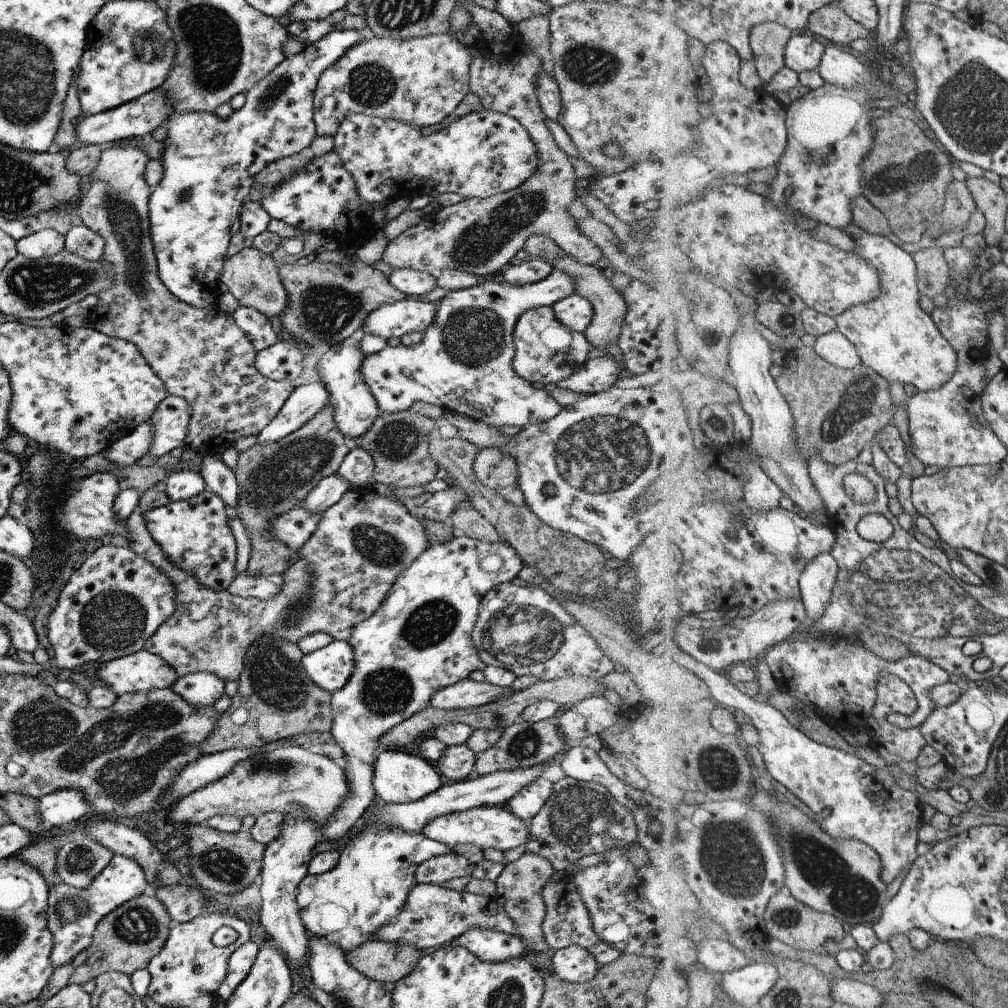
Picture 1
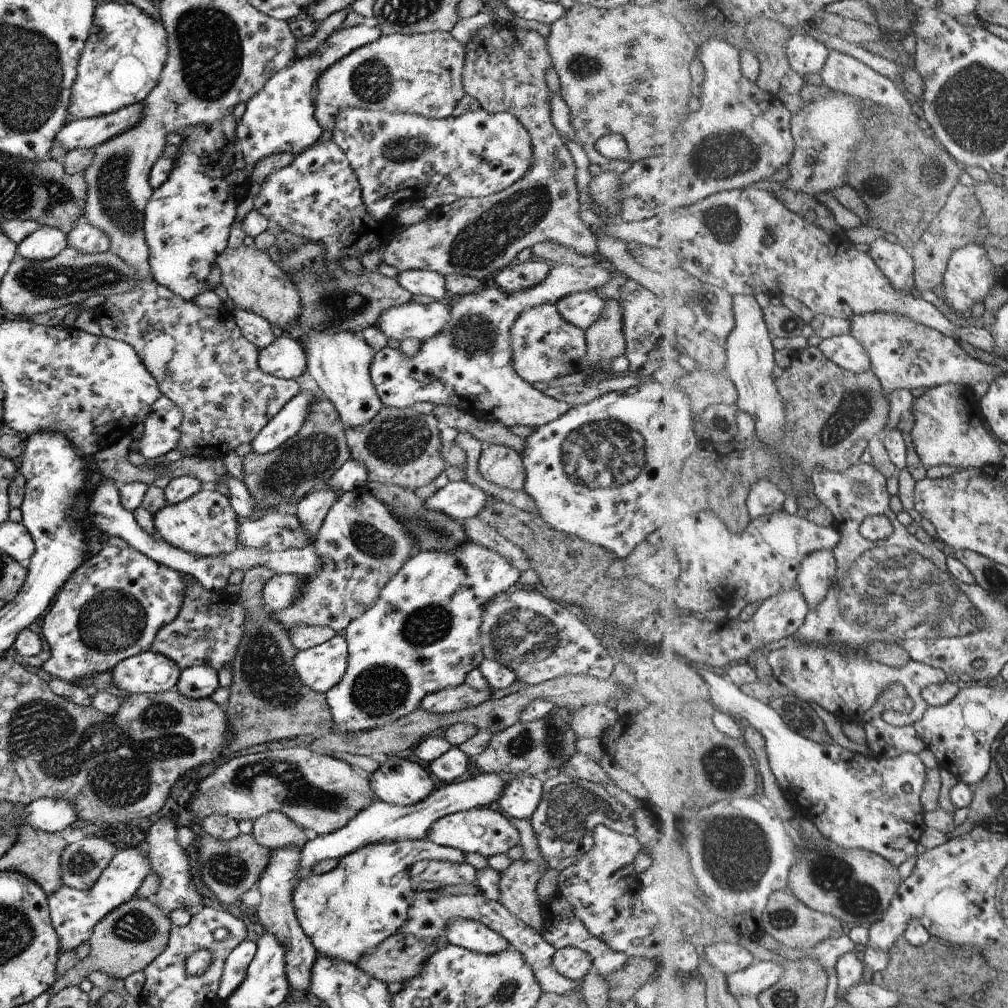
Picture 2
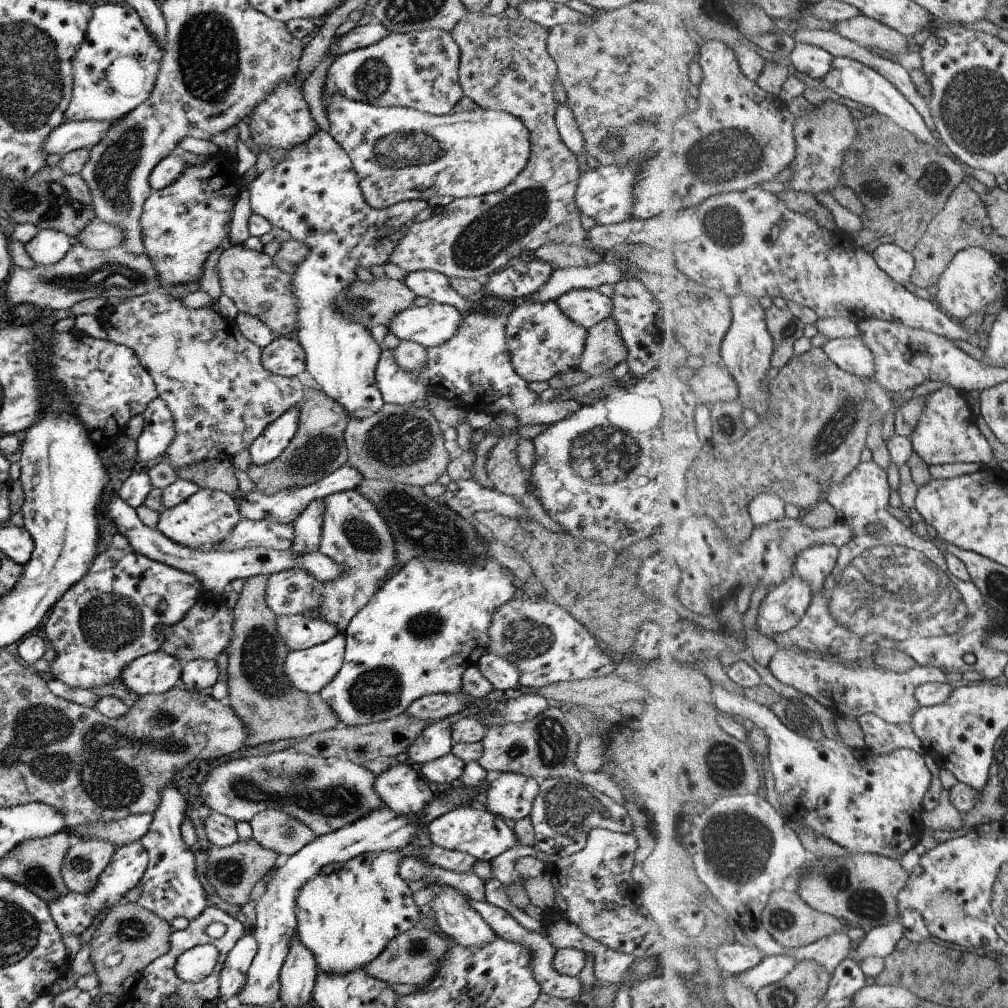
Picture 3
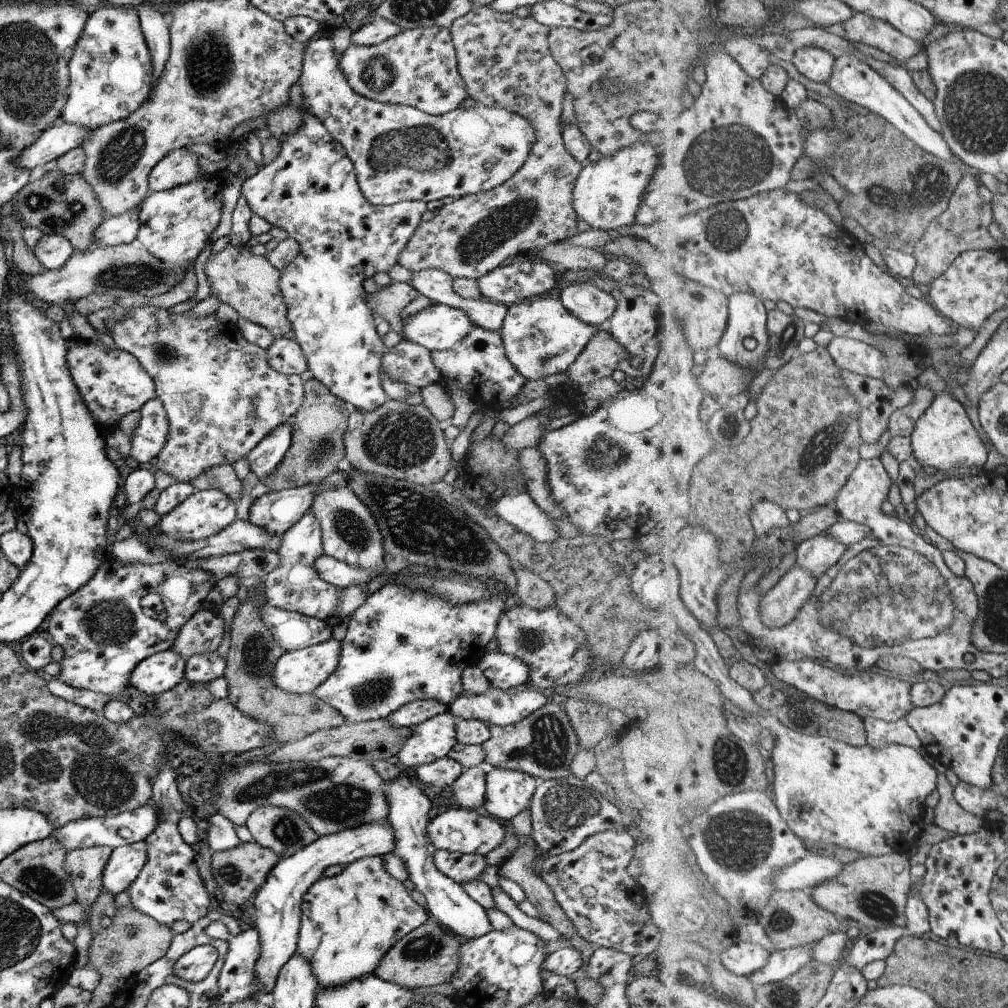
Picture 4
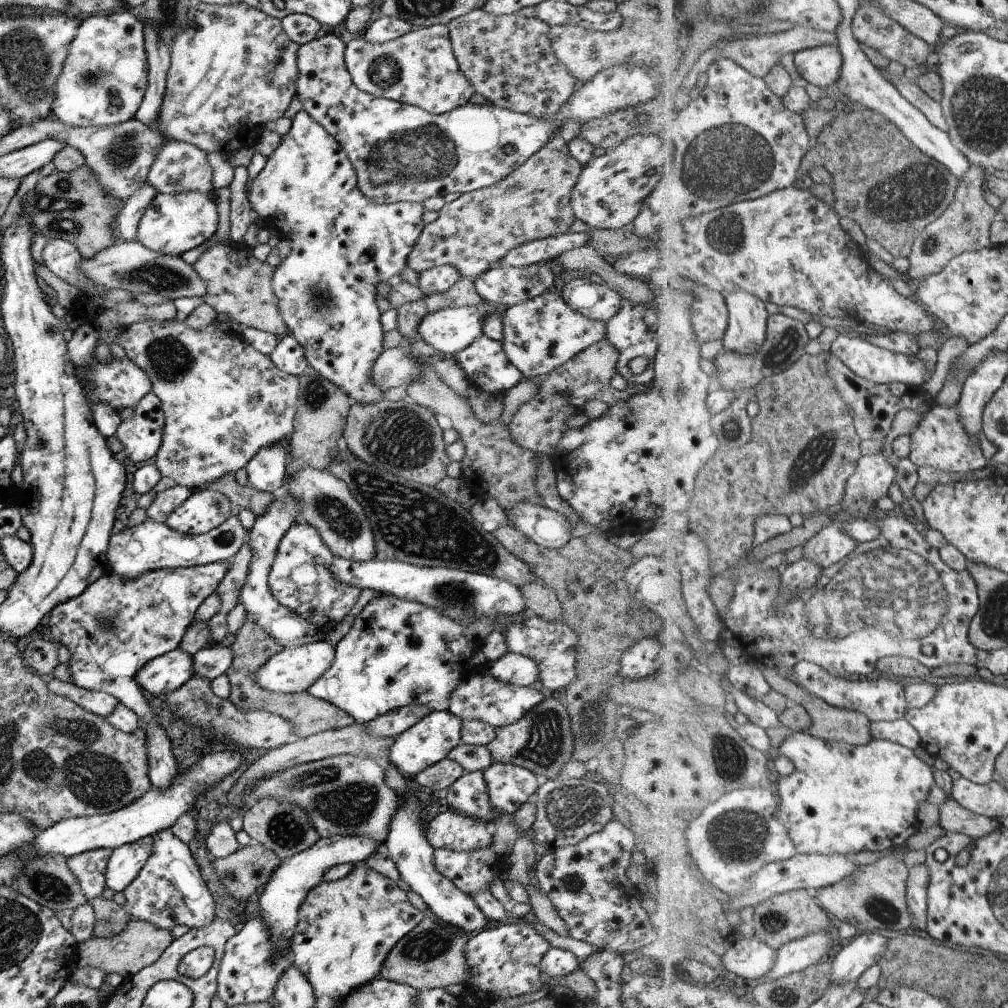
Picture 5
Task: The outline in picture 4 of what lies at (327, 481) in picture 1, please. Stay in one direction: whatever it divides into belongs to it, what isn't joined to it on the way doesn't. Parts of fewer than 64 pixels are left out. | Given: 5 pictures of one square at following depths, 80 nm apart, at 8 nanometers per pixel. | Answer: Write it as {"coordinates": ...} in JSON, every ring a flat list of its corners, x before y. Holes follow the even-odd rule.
{"coordinates":[[305,511,303,516,282,534,282,541,276,553,276,567,262,580,266,602,282,611,295,611,322,621,334,622,339,589,319,578,314,569,314,560,322,553,322,542,319,523,311,511]]}

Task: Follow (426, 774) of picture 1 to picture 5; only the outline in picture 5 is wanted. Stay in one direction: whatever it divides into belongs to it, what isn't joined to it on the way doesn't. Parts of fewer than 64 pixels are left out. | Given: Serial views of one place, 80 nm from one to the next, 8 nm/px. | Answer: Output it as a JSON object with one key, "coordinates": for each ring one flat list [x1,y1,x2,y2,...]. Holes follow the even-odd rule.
{"coordinates":[[395,792,398,798,398,805,391,815,390,823,388,824,388,831,386,839,383,842,383,849,387,853,388,857,394,862,395,868,398,870,400,878,402,878,408,885,410,890,419,894,423,902,426,904,427,913,439,920,441,923,452,926,455,931,459,932,475,932,475,930,481,930,485,924,487,924,486,916,477,908,474,900,467,893,459,890,448,878,445,878,442,874,436,871,434,866,434,858,432,856,434,848,427,842,426,836,421,831,422,822,417,815,421,810,421,802,414,795,404,792]]}

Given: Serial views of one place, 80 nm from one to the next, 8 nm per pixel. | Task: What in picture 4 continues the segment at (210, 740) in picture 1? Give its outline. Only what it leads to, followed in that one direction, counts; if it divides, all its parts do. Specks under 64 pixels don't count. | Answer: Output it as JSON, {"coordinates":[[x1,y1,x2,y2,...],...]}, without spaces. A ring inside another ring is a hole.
{"coordinates":[[254,596,237,603,231,616,230,643,222,677,227,684,227,701,239,713,272,726,271,742,291,743,320,729,341,727,345,721,333,708,318,700,312,693,296,695,282,692,272,683,272,668,285,651,274,642,260,617,259,601]]}

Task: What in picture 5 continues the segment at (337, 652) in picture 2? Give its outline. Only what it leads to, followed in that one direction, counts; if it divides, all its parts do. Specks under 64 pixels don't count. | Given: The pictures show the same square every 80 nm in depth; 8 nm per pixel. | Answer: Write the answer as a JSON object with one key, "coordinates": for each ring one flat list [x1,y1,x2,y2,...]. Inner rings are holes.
{"coordinates":[[324,640,307,643,300,647,285,647,270,656,262,667,254,672,254,681,262,688,276,693,305,692,327,669,334,657,334,647]]}

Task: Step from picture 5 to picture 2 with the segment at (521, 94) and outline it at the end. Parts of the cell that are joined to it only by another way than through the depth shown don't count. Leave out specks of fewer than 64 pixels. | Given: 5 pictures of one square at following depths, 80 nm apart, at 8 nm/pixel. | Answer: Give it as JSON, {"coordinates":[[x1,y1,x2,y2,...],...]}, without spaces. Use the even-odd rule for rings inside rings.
{"coordinates":[[491,21,471,36,466,44,461,84,464,94,475,98,482,110,489,113,507,112,527,130,532,160,531,167,511,186,500,192,481,197,459,197,447,206,439,207,426,220,398,231,382,249,382,261,398,272,417,269,435,271,442,276,459,274,484,282,493,272,506,267,523,248,541,242,558,243,583,256,593,256,596,251,594,234,578,216,578,193,575,184,575,166,561,136,551,124,549,90,545,84,545,71,552,67,546,50,546,39,533,32,521,30,512,23]]}

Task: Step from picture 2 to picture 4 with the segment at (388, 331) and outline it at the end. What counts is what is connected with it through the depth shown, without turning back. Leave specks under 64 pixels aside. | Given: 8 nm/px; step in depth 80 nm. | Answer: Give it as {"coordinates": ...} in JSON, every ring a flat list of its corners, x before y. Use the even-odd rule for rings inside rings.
{"coordinates":[[433,303,425,310,407,315,402,320,401,335,428,351,440,351,460,343,472,326,473,323,462,310]]}

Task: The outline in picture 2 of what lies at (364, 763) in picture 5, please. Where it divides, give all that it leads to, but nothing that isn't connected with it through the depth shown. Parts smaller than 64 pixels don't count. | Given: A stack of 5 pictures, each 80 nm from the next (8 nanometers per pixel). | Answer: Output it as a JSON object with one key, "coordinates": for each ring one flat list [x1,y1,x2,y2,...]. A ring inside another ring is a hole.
{"coordinates":[[294,747,237,756,219,764,208,777,198,782,192,800,186,804,185,813,189,812,189,816,194,815,200,819,212,814,226,815,238,822,253,821,264,813,276,811,287,816,300,828,313,830,317,835,327,835,342,828,363,808,367,808,373,797,369,788,369,775,365,772,332,756,319,754,308,748]]}

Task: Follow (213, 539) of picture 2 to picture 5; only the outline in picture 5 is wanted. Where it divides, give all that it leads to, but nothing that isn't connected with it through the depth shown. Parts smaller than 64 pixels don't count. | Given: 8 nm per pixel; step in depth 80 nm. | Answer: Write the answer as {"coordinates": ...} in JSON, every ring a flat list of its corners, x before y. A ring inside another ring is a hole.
{"coordinates":[[215,490,192,492,164,520,170,529,184,535,202,535,235,513,227,497]]}

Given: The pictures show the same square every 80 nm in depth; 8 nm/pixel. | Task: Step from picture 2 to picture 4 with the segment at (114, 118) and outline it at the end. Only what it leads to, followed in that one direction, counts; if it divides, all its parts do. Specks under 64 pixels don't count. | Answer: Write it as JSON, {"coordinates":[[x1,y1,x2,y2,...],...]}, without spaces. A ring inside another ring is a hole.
{"coordinates":[[59,121,41,132,39,138,31,146,23,148,21,154,17,154,13,158,13,164,17,168,31,170,37,165,55,160,65,152,79,146,85,140,87,132,89,129,83,128,83,126]]}

